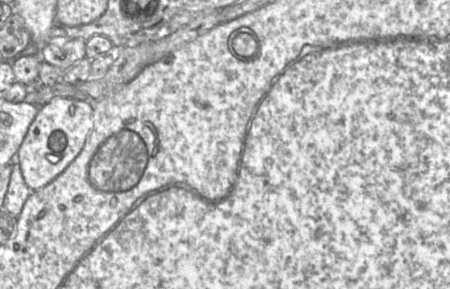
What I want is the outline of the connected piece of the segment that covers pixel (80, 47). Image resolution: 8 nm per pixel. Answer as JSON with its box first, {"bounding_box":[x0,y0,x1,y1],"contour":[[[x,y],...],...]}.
{"bounding_box":[40,39,86,71],"contour":[[[81,39],[48,41],[41,46],[40,56],[42,61],[66,71],[86,57],[86,41]]]}

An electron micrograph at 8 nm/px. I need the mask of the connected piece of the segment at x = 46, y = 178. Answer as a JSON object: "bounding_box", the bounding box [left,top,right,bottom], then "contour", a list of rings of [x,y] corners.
{"bounding_box":[17,98,93,191],"contour":[[[54,98],[41,106],[18,149],[17,162],[30,191],[36,191],[60,175],[80,154],[93,126],[90,102]]]}

